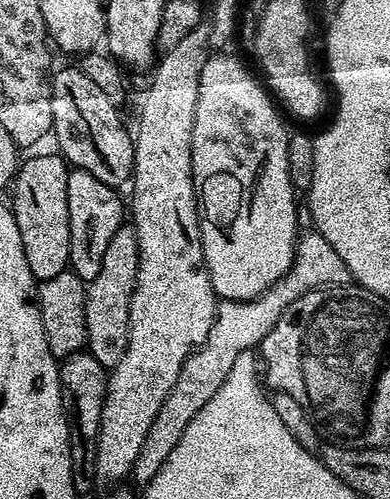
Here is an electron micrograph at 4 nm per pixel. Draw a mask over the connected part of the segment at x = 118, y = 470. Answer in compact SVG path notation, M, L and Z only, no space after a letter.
M200 24L189 32L189 36L173 44L173 48L162 51L161 57L154 63L155 75L147 86L147 95L139 110L139 131L136 129L133 134L135 173L129 183L129 218L139 245L139 271L129 304L129 344L125 348L125 356L110 367L105 404L101 408L101 428L95 453L95 477L100 483L122 483L119 481L134 471L137 452L141 452L141 444L145 444L145 436L149 436L153 419L157 417L157 412L161 412L161 404L165 404L165 396L169 396L173 384L177 384L177 376L181 376L181 368L187 357L205 344L215 323L217 295L203 255L199 201L195 199L191 171L191 133L193 116L197 116L197 88L201 84L201 68L209 53L210 40L210 25Z

